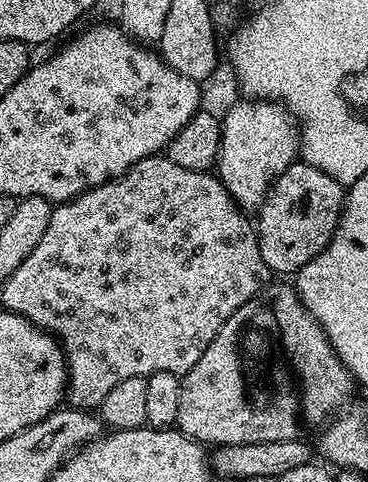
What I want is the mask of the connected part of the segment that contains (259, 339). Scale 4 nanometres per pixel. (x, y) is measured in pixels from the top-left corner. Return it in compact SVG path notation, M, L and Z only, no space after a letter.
M267 283L262 291L256 293L248 302L244 302L244 306L240 306L240 310L236 310L236 314L232 314L232 318L228 318L228 322L224 322L224 326L220 330L218 337L211 342L208 350L204 350L204 354L200 354L200 362L196 362L196 366L192 366L192 370L188 370L181 377L176 428L177 431L184 433L184 435L190 437L192 440L198 441L203 446L297 440L303 435L302 431L309 424L318 424L317 426L325 425L328 418L333 417L347 403L346 395L350 392L352 377L347 372L346 367L340 362L336 350L332 350L332 346L328 342L324 330L316 322L316 318L312 318L312 314L303 306L302 299L298 297L297 287L290 285L289 288L286 284L274 283Z

